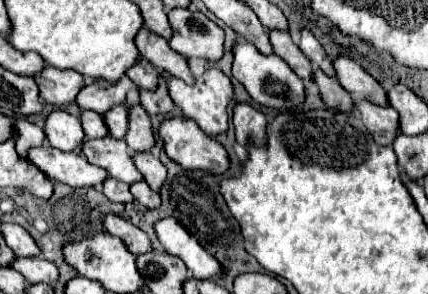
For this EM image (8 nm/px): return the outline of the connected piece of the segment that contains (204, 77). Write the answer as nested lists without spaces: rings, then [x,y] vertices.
[[[207,68],[199,78],[195,78],[195,84],[189,86],[183,80],[171,78],[169,80],[169,96],[175,102],[175,106],[191,120],[199,124],[199,128],[209,134],[217,136],[227,130],[227,104],[233,98],[233,86],[231,80],[217,68]]]

